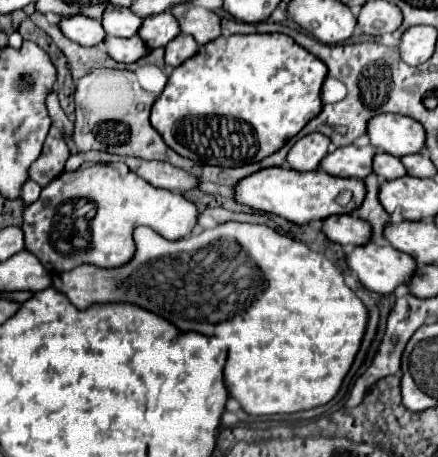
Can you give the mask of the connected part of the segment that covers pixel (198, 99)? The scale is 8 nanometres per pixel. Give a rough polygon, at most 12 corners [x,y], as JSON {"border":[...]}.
{"border":[[282,33],[218,37],[150,121],[216,167],[258,163],[322,111],[328,67]]}

